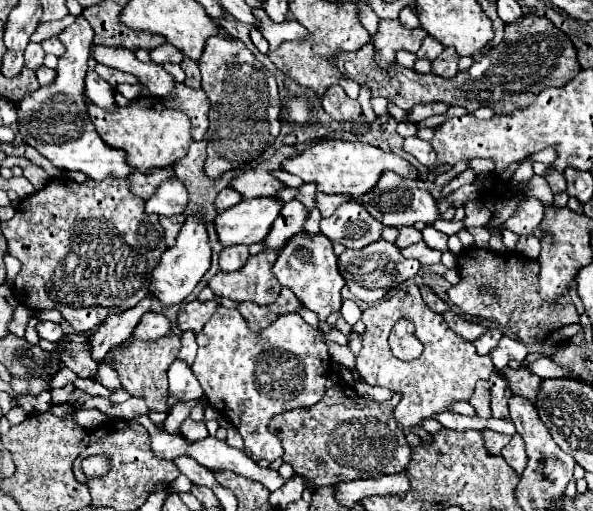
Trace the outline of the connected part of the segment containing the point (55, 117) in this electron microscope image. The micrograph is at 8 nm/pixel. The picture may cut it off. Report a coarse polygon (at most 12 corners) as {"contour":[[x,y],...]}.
{"contour":[[79,16],[56,79],[16,105],[24,143],[62,171],[128,177],[88,115],[94,39]]}

